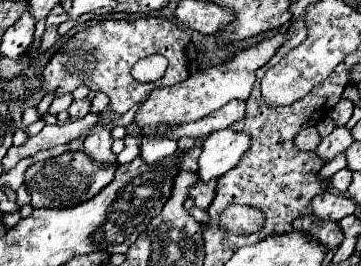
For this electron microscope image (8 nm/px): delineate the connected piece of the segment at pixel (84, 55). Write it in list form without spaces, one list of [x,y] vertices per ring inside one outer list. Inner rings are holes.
[[[147,16],[135,20],[101,20],[75,32],[47,62],[39,82],[43,94],[63,96],[79,86],[87,86],[93,92],[103,92],[109,96],[109,112],[125,114],[129,108],[139,104],[153,88],[173,86],[189,78],[189,58],[185,54],[185,44],[191,42],[191,34],[181,30],[175,22],[167,18]],[[149,54],[163,54],[169,60],[167,72],[157,82],[137,82],[131,76],[131,66]]]

